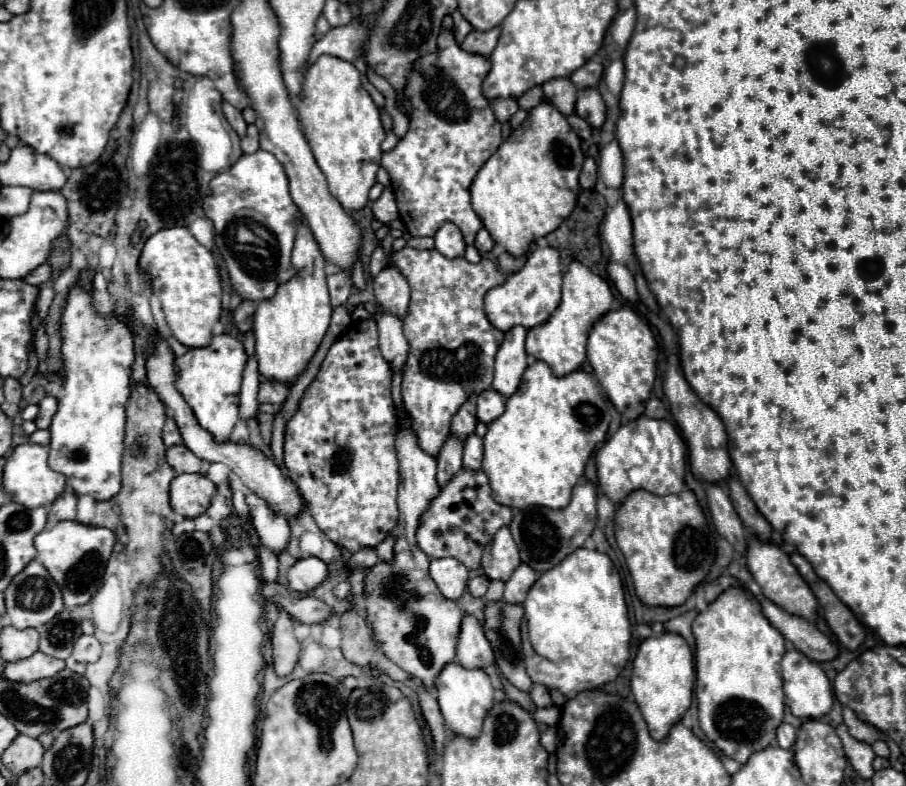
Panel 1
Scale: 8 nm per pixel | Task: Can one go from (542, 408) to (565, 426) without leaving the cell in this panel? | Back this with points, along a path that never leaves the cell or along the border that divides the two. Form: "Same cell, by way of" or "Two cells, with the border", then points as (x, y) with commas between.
Same cell, by way of (550, 423)

